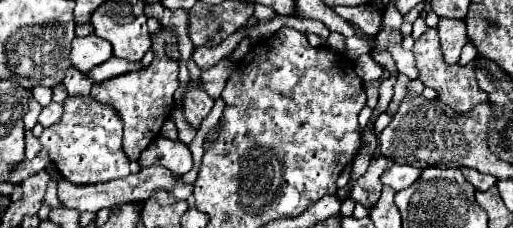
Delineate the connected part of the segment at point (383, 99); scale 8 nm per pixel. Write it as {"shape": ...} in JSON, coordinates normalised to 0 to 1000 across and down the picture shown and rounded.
{"shape":[[[770,316],[758,346],[749,355],[739,386],[739,434],[733,469],[727,482],[721,535],[731,539],[741,500],[750,491],[766,425],[766,382],[774,360],[778,316]]]}

